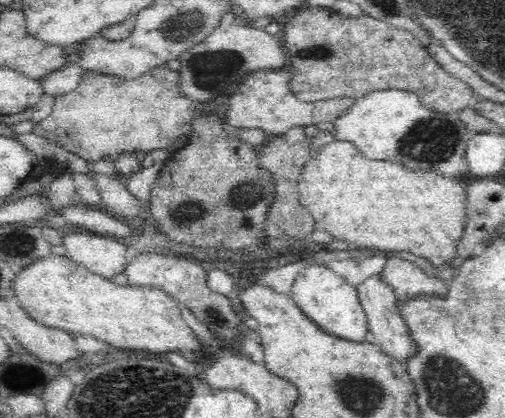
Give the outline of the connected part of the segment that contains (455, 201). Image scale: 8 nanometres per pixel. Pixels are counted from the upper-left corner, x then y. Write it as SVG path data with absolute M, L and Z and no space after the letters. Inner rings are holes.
M332 142L312 153L297 182L299 201L315 220L315 228L326 230L333 238L349 242L354 251L366 248L378 250L408 250L427 258L439 270L447 268L448 260L456 258L457 244L466 224L466 184L461 178L445 177L426 170L410 170L390 160L368 160L350 142Z

